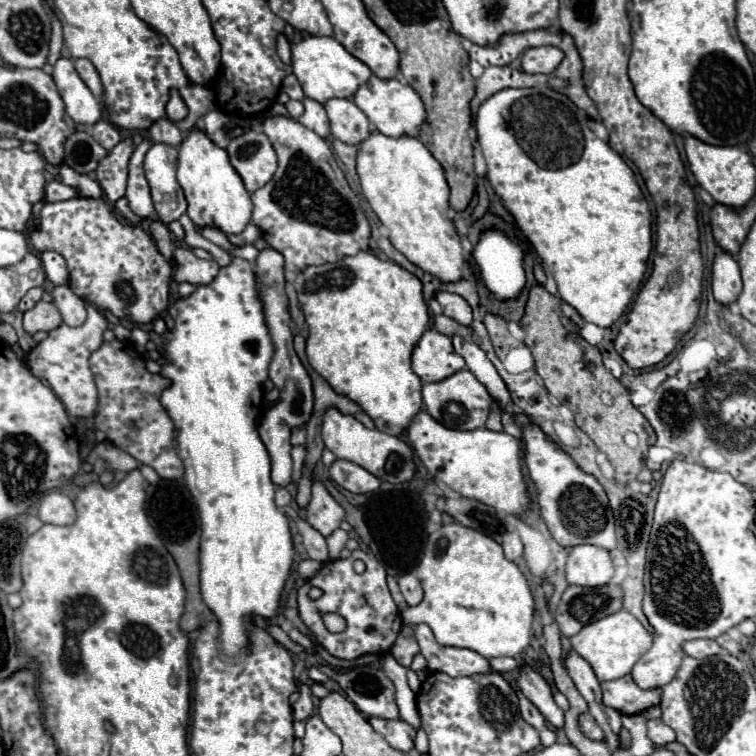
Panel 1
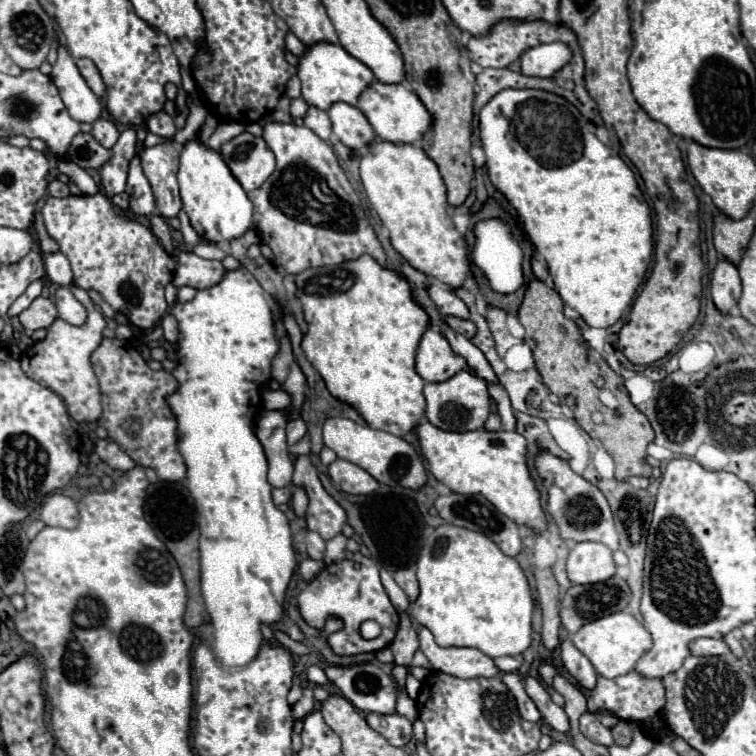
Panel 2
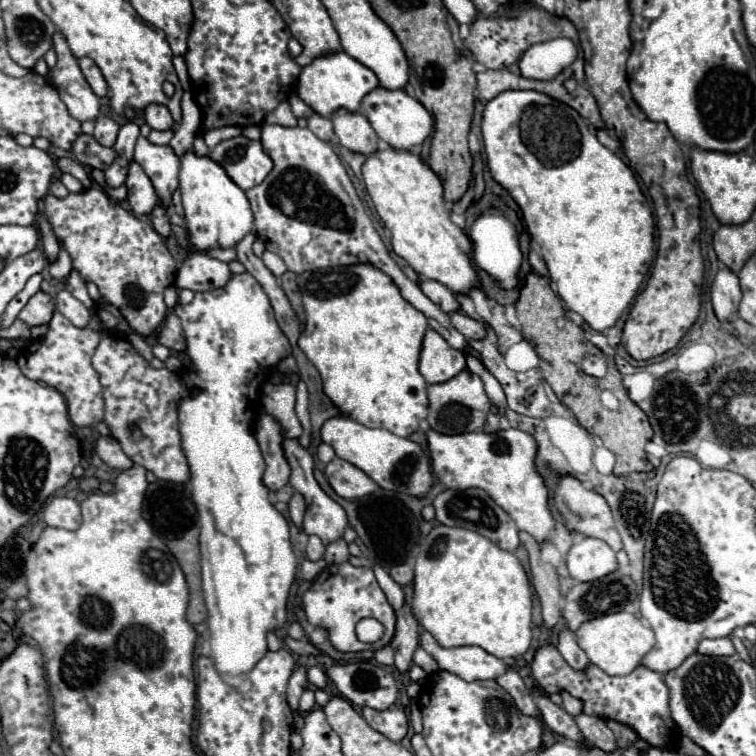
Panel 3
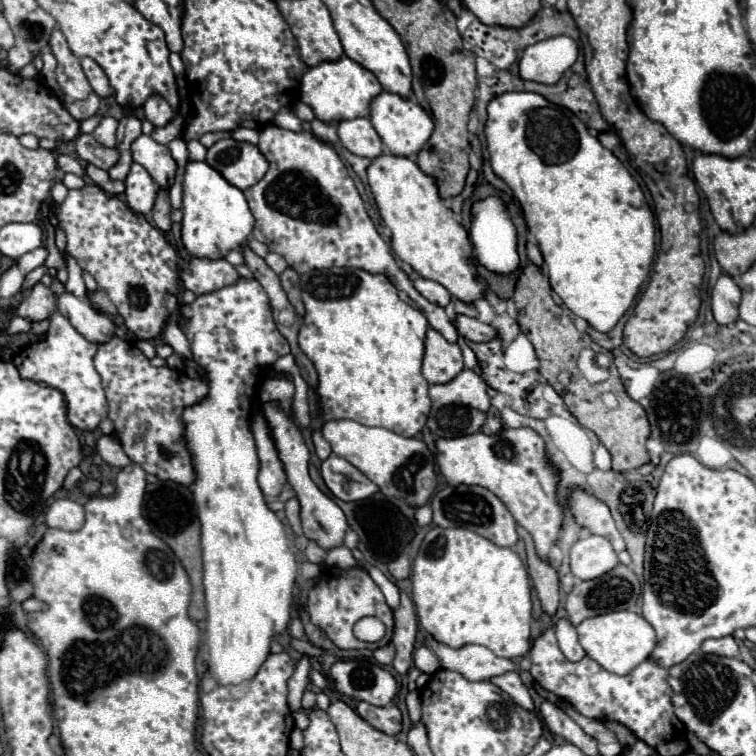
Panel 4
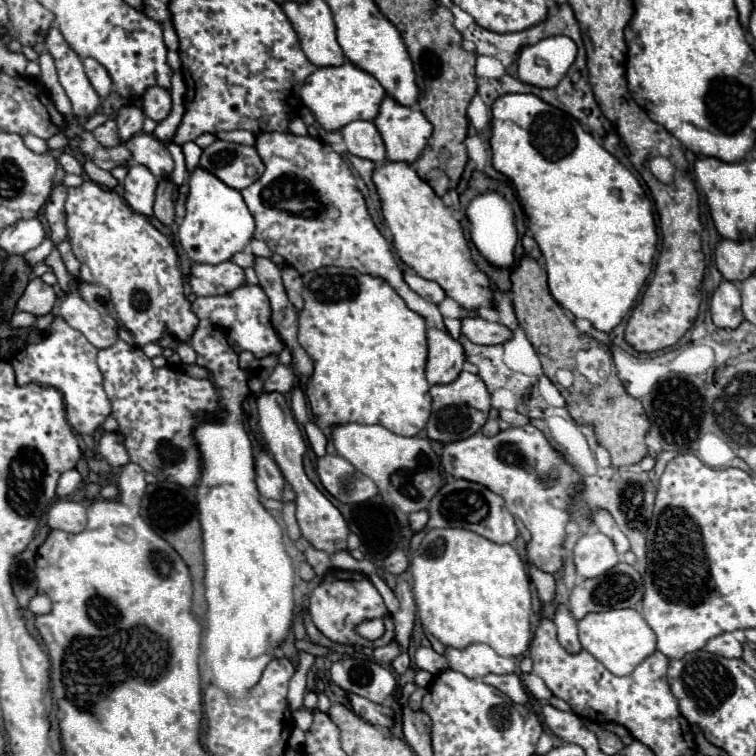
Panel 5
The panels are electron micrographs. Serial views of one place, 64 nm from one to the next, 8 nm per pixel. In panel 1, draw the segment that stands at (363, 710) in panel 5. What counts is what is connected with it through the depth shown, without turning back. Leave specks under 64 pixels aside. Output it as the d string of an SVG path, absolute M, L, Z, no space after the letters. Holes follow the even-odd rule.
M370 718L368 720L370 726L382 734L388 744L396 750L402 750L402 752L408 752L412 746L414 746L414 736L416 736L416 730L404 722L404 720L384 720L384 718Z

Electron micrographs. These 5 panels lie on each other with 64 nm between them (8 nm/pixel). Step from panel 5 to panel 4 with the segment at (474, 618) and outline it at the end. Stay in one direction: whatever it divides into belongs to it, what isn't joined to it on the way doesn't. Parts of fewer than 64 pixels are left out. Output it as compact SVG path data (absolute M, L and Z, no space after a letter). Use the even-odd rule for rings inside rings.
M434 526L422 540L420 548L418 548L418 554L414 558L414 564L412 564L412 600L416 604L416 614L418 614L418 620L422 624L422 628L434 638L438 640L440 644L446 644L450 648L462 648L466 644L482 644L486 648L490 648L496 656L502 656L502 658L522 658L528 654L530 650L530 624L532 624L532 598L530 598L530 580L528 580L528 572L522 564L522 560L518 558L518 554L512 550L512 548L500 548L496 544L492 544L490 540L486 540L484 536L468 530L468 528L440 528L440 526Z

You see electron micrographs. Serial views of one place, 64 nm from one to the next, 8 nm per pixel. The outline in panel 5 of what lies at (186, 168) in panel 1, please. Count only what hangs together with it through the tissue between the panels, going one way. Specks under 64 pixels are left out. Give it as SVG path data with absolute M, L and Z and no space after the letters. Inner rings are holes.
M196 168L188 174L188 186L190 194L186 200L186 216L178 230L178 238L186 256L192 262L202 264L228 262L234 254L246 248L254 232L254 220L242 200L242 194L202 168Z

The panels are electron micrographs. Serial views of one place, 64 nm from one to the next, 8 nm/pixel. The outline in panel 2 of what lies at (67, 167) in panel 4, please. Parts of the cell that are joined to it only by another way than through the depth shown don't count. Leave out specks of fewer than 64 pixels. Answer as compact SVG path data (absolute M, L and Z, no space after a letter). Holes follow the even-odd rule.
M60 160L58 170L62 174L66 174L72 182L76 182L76 186L82 190L82 194L96 194L98 192L98 186L92 180L92 176L84 168L80 168L78 164L72 164L70 160Z

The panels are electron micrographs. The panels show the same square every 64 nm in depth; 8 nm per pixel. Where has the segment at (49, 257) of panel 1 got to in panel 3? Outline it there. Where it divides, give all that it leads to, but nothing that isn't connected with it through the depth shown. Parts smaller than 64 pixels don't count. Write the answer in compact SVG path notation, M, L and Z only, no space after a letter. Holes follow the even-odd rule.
M60 244L60 254L58 254L58 260L56 260L56 262L52 262L52 264L48 264L48 274L50 274L52 278L56 278L56 280L66 282L66 278L68 278L70 270L72 270L70 256L68 256L68 252L66 252L66 250L62 248L62 244Z

